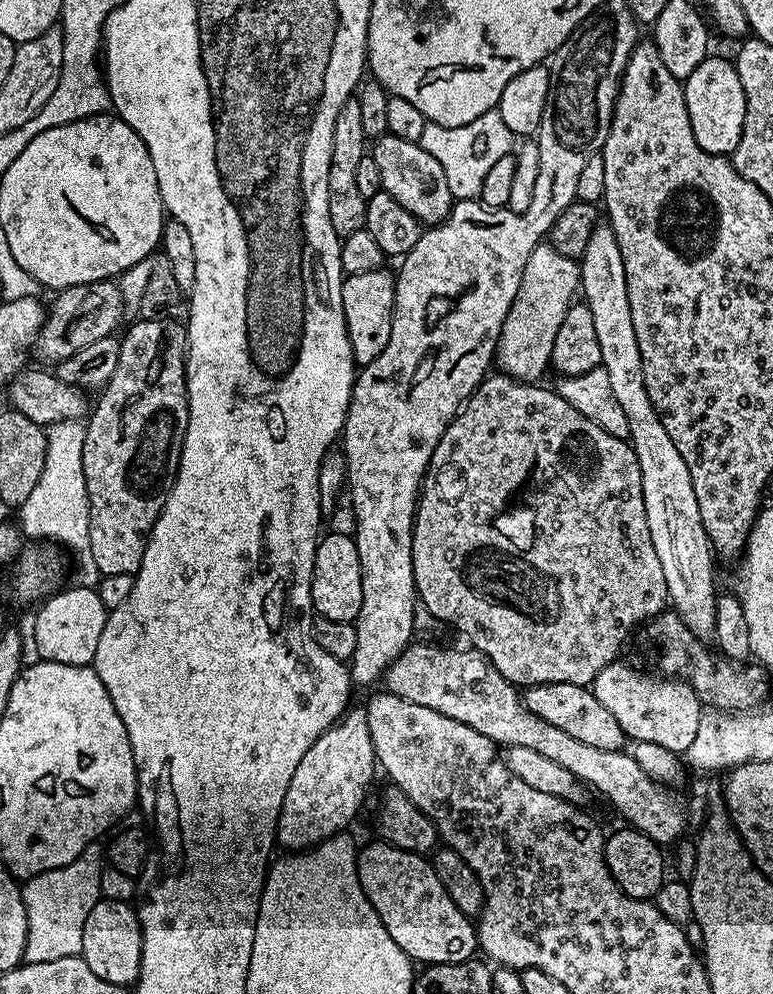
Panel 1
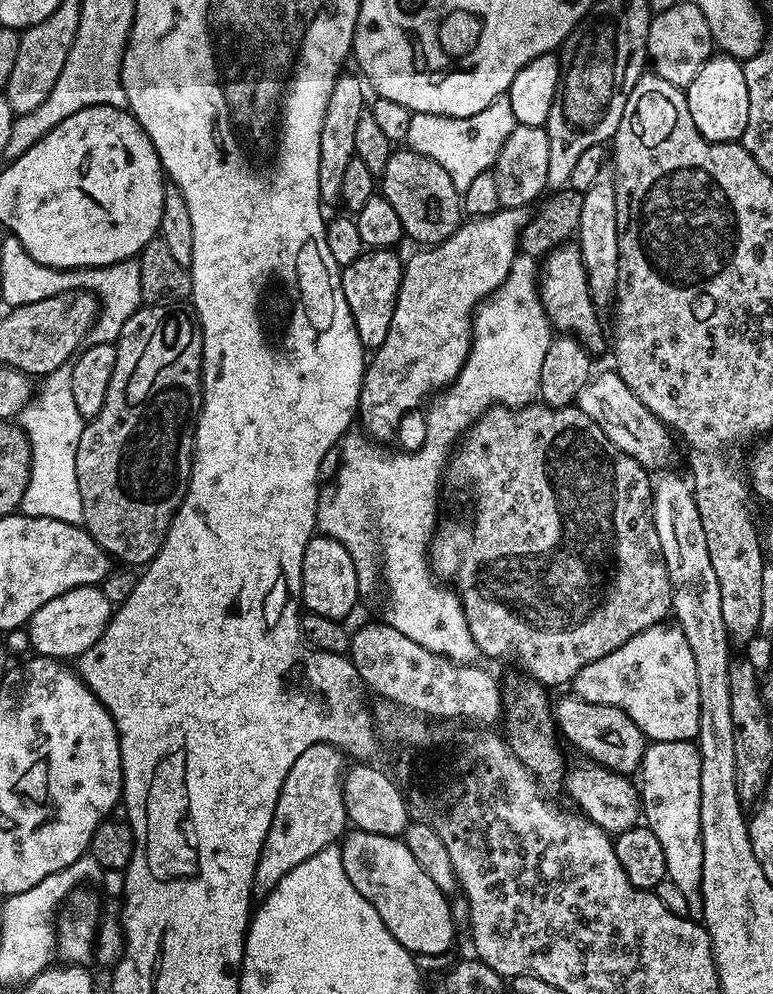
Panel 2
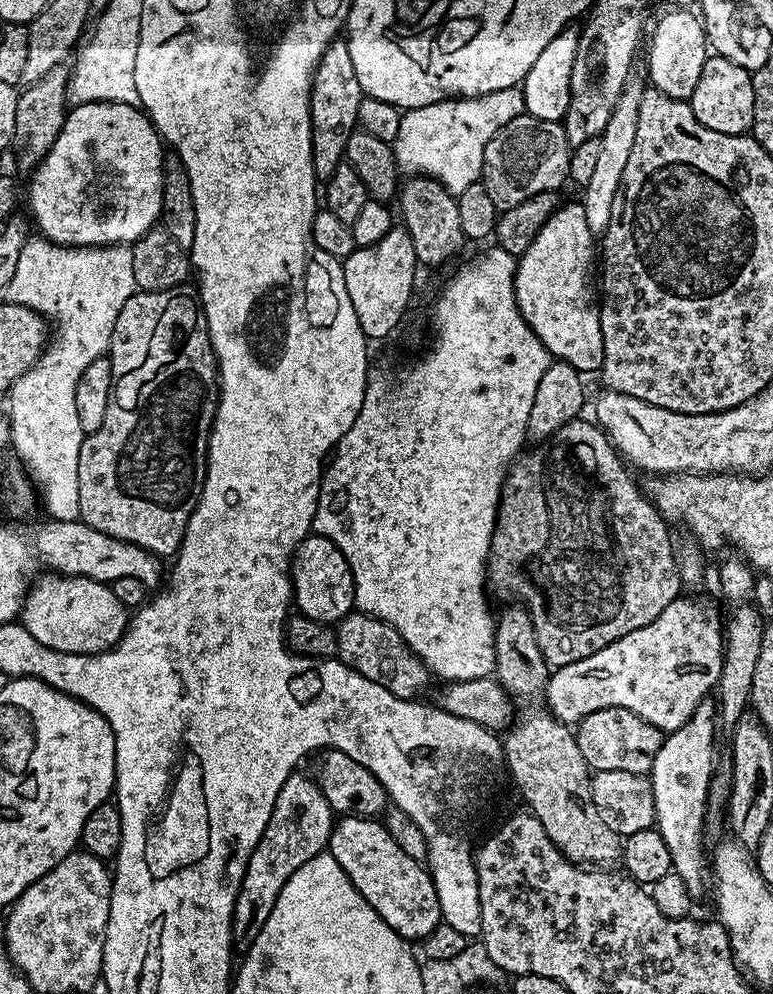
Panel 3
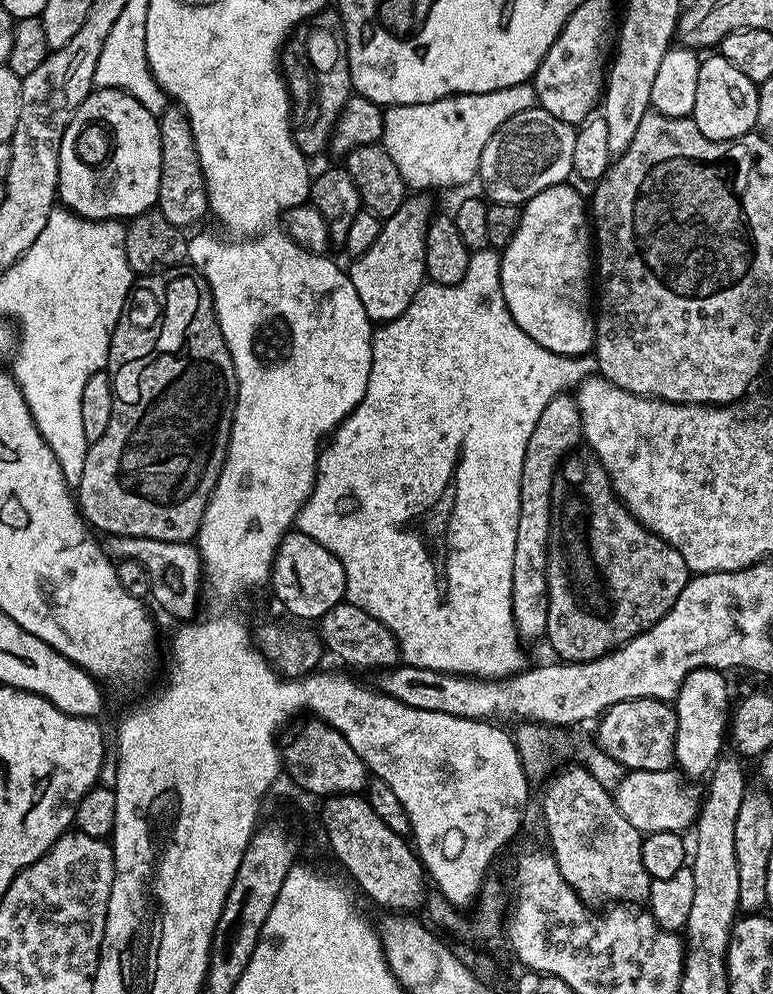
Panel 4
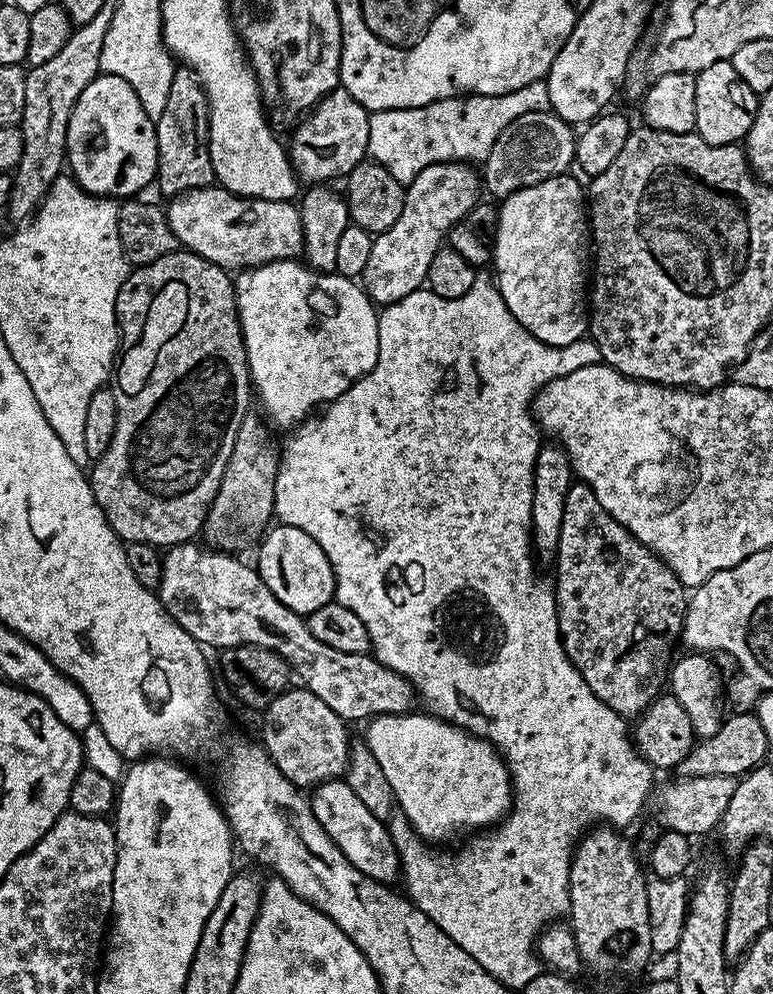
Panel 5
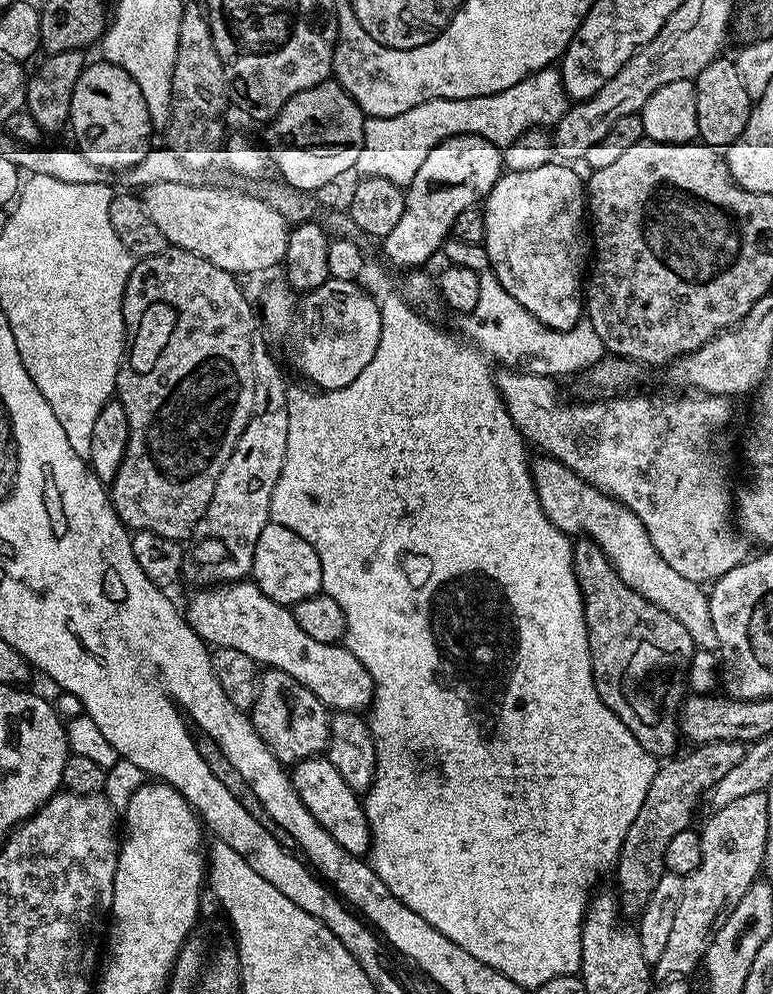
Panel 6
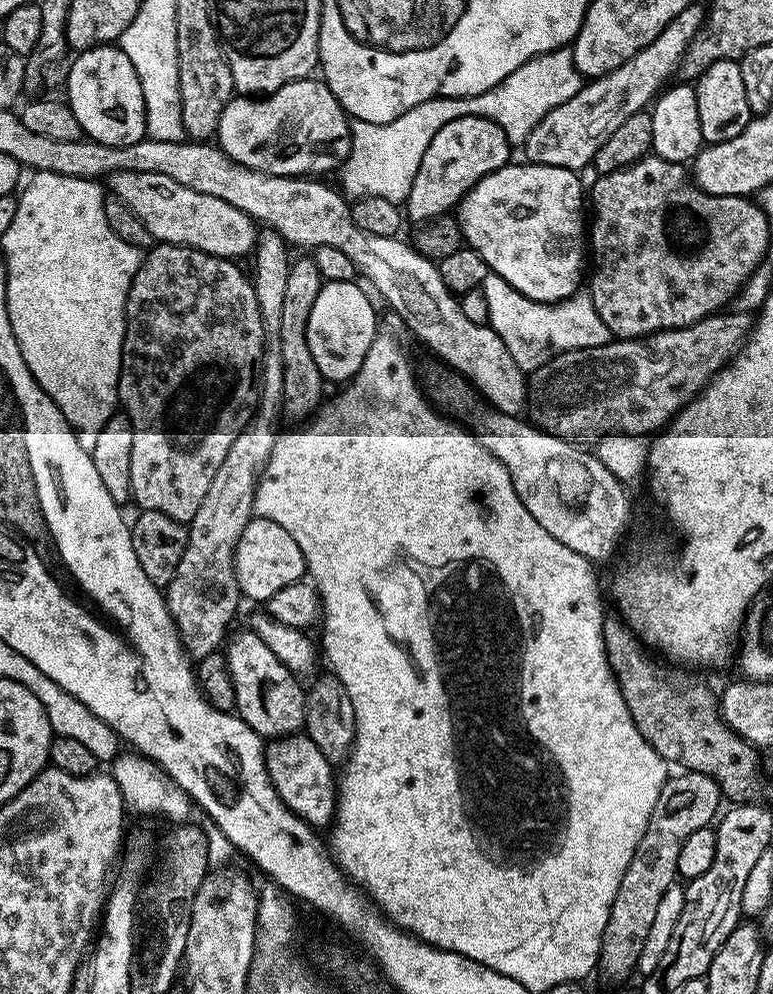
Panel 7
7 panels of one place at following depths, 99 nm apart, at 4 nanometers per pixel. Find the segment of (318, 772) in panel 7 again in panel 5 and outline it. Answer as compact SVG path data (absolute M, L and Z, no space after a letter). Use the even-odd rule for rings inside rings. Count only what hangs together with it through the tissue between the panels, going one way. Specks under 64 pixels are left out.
M343 778L339 780L322 780L310 792L310 803L314 818L330 834L334 846L346 854L350 866L362 870L366 878L374 878L379 884L391 885L392 879L401 875L400 856L392 835L388 832L385 821L374 818L364 803L356 797L354 790Z

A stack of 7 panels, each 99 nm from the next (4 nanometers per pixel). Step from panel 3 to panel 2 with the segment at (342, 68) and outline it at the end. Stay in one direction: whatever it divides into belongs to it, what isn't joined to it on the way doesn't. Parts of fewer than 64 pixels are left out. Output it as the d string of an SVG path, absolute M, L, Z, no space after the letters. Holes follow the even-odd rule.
M342 74L334 82L334 90L330 90L330 102L326 106L326 118L322 118L322 146L318 150L318 194L320 203L324 206L341 203L340 195L346 166L356 157L354 133L358 127L358 118L362 118L366 110L366 88L361 77L356 74L348 75Z

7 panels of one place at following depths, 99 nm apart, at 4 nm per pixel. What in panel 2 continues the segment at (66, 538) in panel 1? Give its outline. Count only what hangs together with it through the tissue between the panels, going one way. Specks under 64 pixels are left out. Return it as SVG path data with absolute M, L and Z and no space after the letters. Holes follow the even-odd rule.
M70 367L54 370L43 377L35 389L32 401L20 411L18 423L28 436L32 451L30 482L22 494L19 511L25 516L58 518L58 522L83 525L82 494L78 494L76 455L78 438L86 421L74 406L74 393L70 391Z

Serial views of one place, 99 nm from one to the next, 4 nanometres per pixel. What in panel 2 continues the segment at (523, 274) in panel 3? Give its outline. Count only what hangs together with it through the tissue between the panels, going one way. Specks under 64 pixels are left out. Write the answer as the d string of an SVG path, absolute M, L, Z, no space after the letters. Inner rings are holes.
M565 242L543 257L542 267L538 272L538 283L540 301L557 333L574 336L581 342L587 342L593 349L603 346L604 328L600 325L601 313L592 300L586 266L575 243Z

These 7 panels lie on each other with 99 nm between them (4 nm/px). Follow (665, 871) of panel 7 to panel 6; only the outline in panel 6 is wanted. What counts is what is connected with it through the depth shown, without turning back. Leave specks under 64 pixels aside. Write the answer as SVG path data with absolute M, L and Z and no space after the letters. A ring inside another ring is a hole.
M715 740L693 747L693 752L685 756L673 755L657 767L650 790L646 790L646 802L642 802L638 818L630 822L630 830L626 830L626 838L620 847L620 859L614 865L616 880L620 883L618 899L625 917L636 918L644 911L650 894L654 894L654 886L658 886L664 877L666 846L670 846L674 834L690 827L700 800L702 804L706 793L742 762L744 749L745 745L739 740Z

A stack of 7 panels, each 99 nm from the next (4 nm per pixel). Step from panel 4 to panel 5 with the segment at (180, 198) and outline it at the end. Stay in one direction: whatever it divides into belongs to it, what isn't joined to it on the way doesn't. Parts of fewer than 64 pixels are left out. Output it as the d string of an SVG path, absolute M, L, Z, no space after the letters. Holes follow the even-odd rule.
M187 66L177 67L174 74L174 82L170 82L170 95L166 97L166 107L162 110L162 118L156 120L156 141L158 142L158 162L156 163L155 183L157 185L160 184L161 190L166 194L165 197L181 196L183 192L207 188L215 181L216 175L212 169L210 154L208 153L208 95L204 93L204 86L200 83L200 77Z

